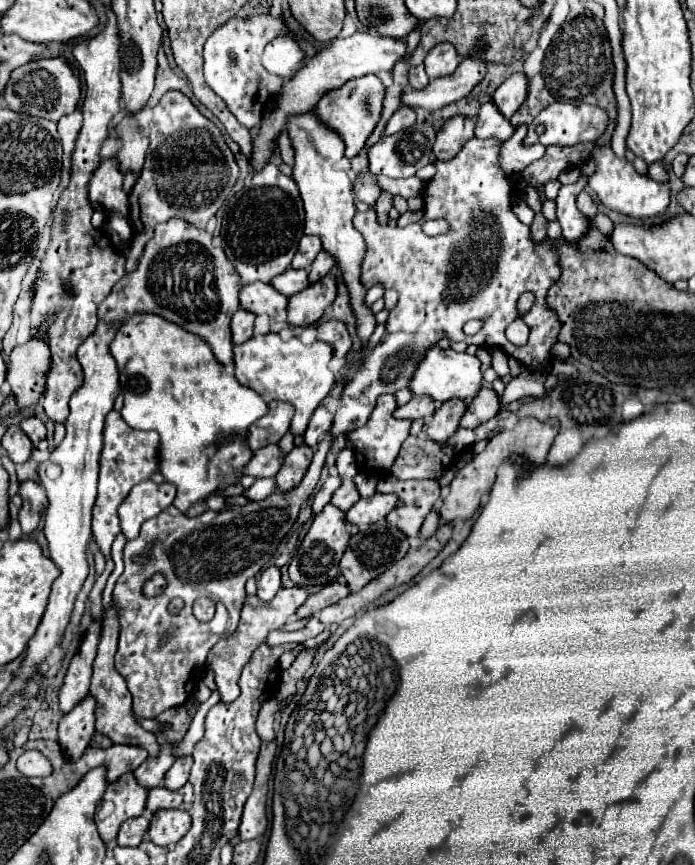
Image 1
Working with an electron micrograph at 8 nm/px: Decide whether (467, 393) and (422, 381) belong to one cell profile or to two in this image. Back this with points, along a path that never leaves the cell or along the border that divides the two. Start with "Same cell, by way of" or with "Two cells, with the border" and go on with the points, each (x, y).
Same cell, by way of (456, 388)

